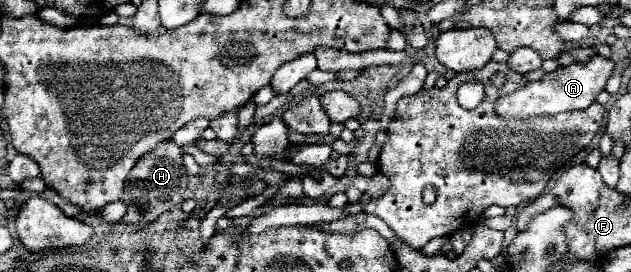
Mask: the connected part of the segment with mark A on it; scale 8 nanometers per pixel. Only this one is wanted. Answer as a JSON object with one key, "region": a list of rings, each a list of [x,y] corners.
{"region":[[[593,55],[587,63],[571,63],[567,67],[559,67],[553,73],[545,73],[539,81],[527,83],[523,89],[499,97],[495,101],[495,113],[505,119],[527,119],[533,115],[555,115],[561,111],[585,109],[605,89],[605,83],[613,73],[613,65],[615,63],[611,59]]]}

